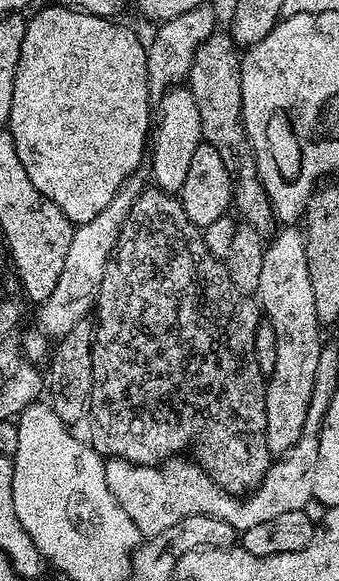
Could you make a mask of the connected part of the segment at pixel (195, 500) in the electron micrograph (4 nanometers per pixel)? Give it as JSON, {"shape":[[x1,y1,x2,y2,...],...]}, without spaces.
{"shape":[[311,410,304,418,304,430,296,446,275,459,257,488,241,499,229,496,193,459,175,458,157,465,130,464,127,460,110,458,105,461,104,478,108,482,108,490,112,490,112,498,116,498,124,514,132,518,136,530,143,537,158,535,192,515,219,519,234,528,235,533,241,534,280,514,303,511,307,507,305,504,314,500,312,478,316,478,316,462,320,458,318,432,321,428,322,416]]}

